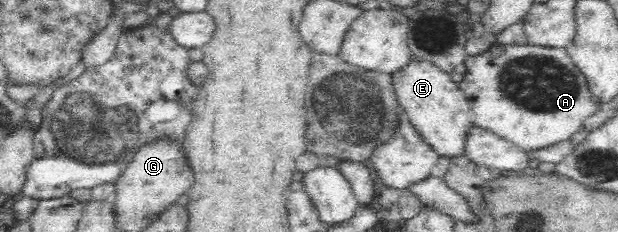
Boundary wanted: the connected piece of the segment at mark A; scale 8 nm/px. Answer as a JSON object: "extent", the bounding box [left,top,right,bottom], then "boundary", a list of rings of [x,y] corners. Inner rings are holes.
{"extent":[461,43,597,151],"boundary":[[[523,43],[522,45],[498,45],[493,44],[488,51],[476,56],[467,56],[464,59],[466,71],[463,74],[461,81],[461,88],[466,97],[469,99],[469,104],[474,113],[473,123],[483,129],[491,131],[495,135],[498,135],[501,139],[511,142],[516,145],[522,151],[530,151],[530,149],[540,149],[542,147],[548,147],[552,143],[558,143],[562,141],[570,140],[570,137],[574,133],[583,128],[583,122],[585,119],[592,115],[597,109],[596,99],[593,99],[589,95],[587,90],[587,83],[584,74],[569,60],[565,48],[549,48],[542,46],[533,46]]]}

